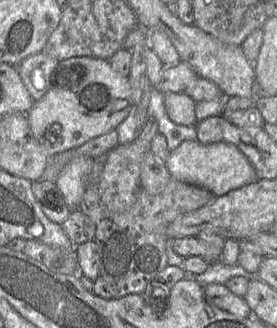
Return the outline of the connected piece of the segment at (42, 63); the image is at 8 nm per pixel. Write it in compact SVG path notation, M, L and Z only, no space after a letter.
M43 52L23 59L17 66L17 72L34 101L39 100L55 82L55 68L60 61Z

